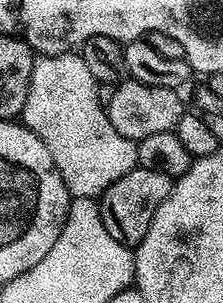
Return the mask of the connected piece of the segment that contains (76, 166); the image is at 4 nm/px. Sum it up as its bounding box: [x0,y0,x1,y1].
[20,51,138,197]

